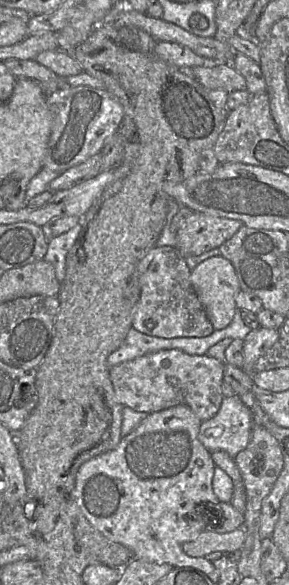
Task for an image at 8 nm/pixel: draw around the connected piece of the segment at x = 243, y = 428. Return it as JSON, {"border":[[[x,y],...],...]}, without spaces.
{"border":[[[237,395],[225,396],[218,412],[201,422],[198,438],[210,452],[222,450],[235,457],[251,437],[252,414]]]}

